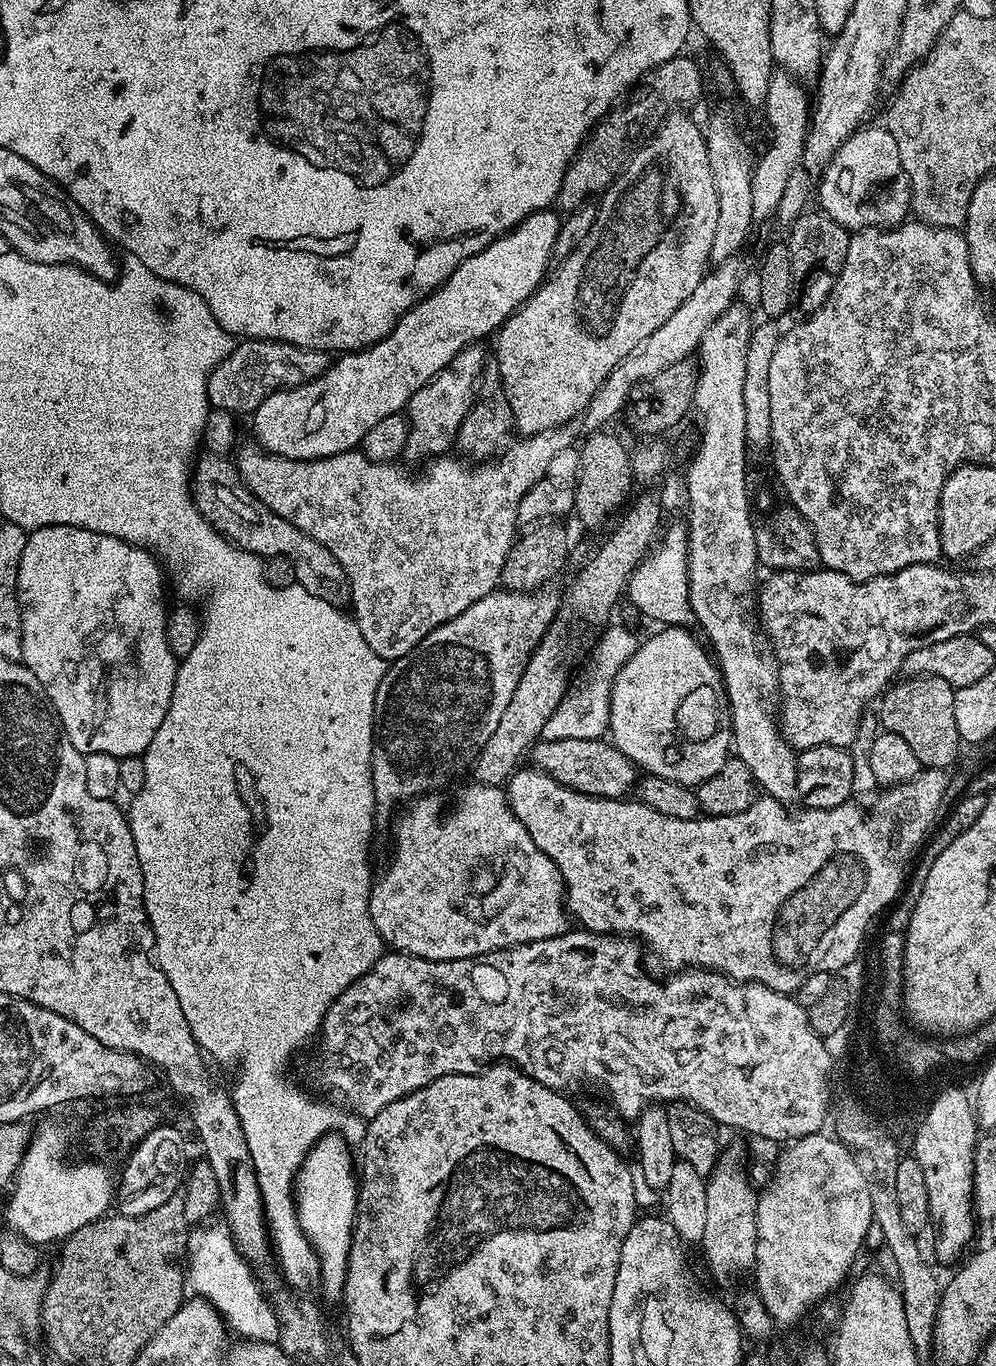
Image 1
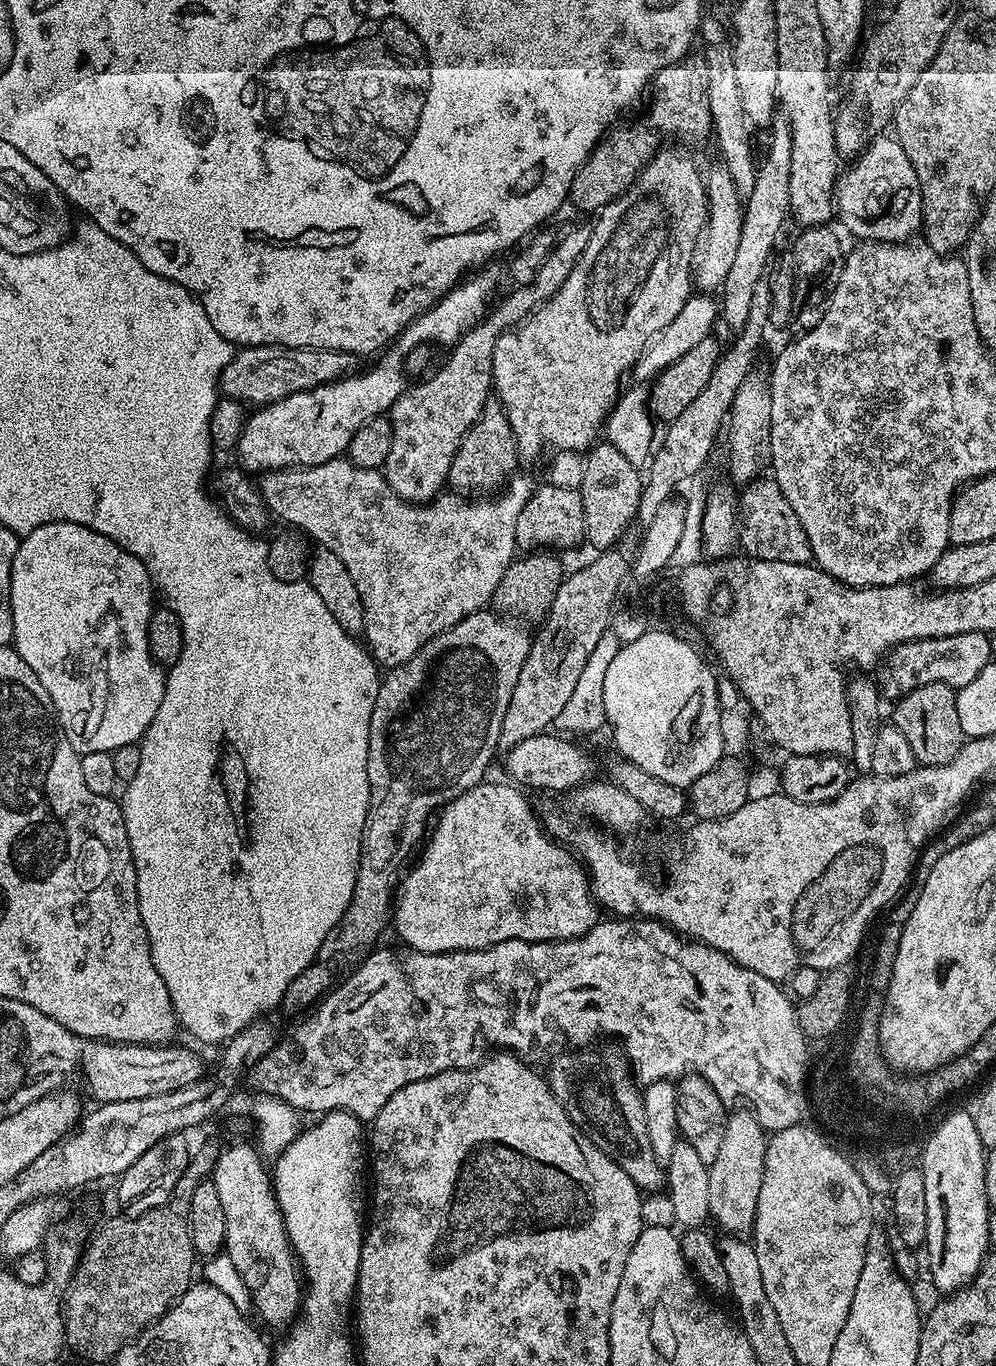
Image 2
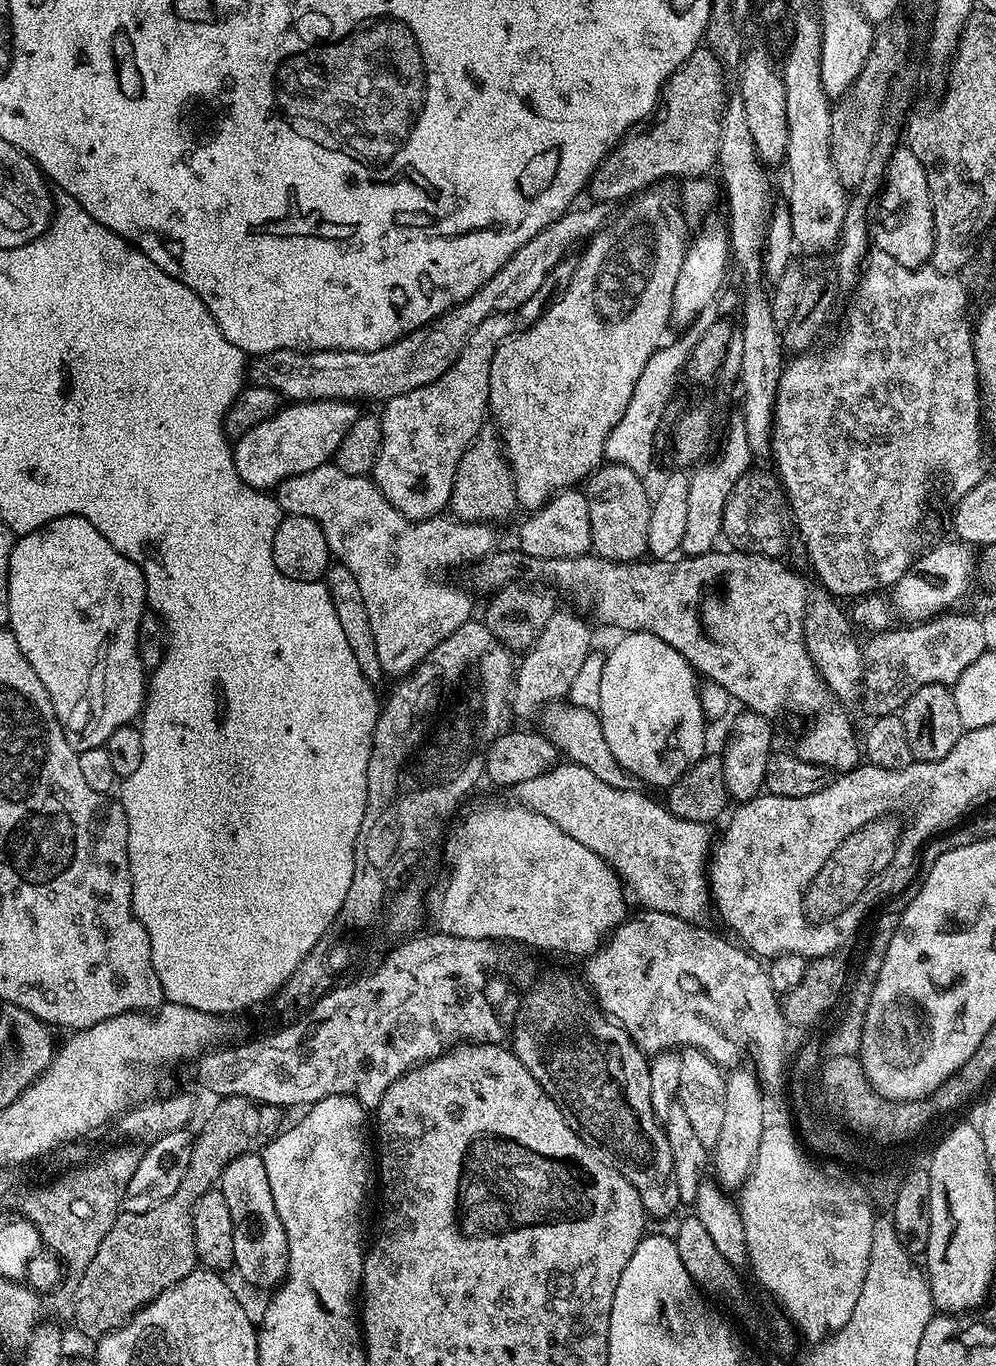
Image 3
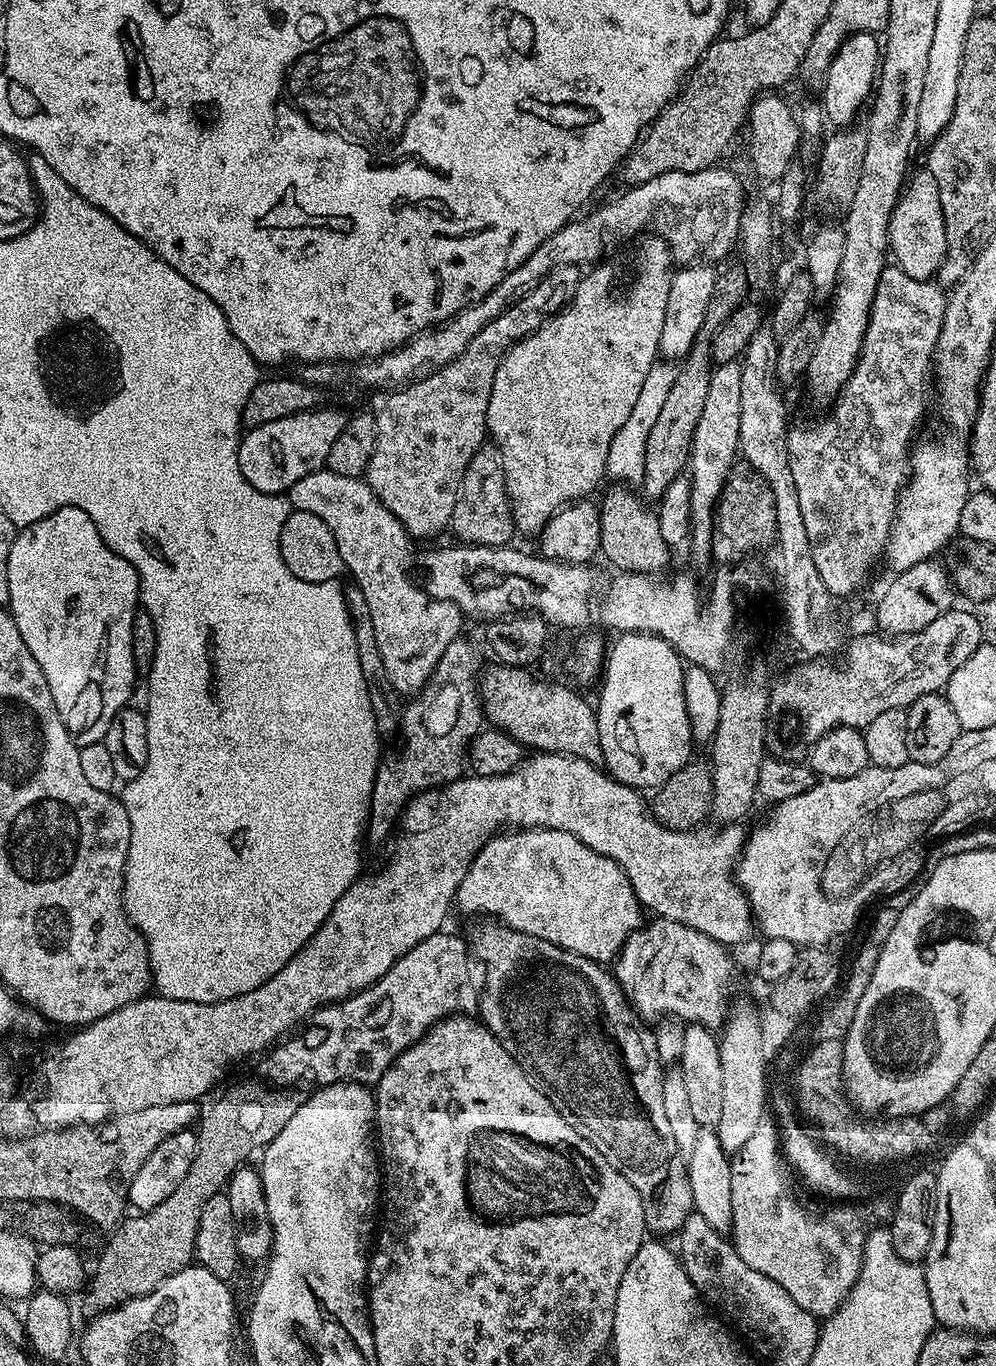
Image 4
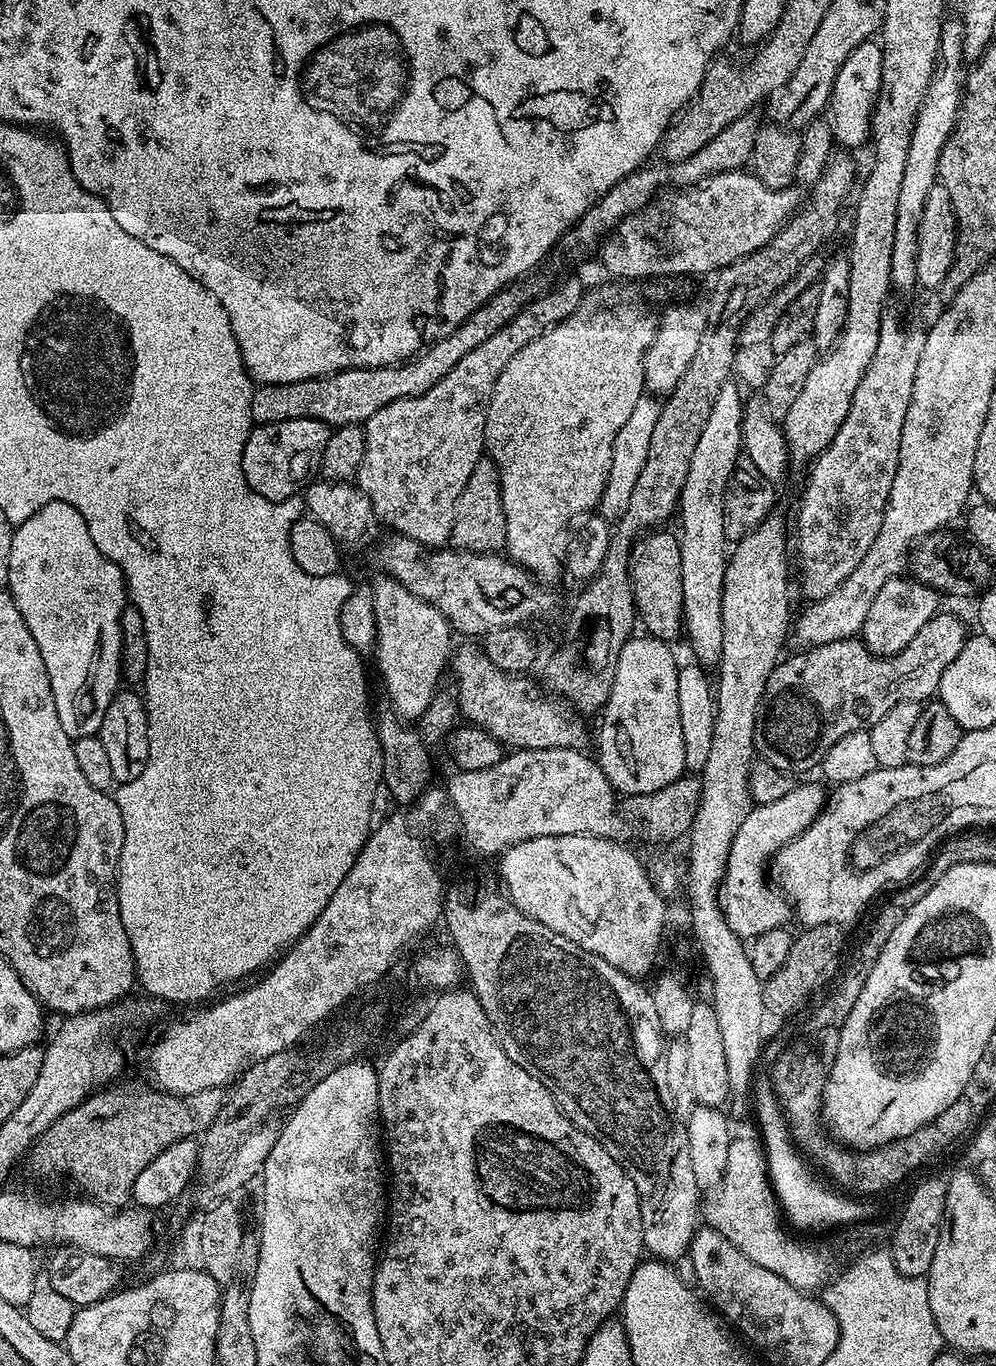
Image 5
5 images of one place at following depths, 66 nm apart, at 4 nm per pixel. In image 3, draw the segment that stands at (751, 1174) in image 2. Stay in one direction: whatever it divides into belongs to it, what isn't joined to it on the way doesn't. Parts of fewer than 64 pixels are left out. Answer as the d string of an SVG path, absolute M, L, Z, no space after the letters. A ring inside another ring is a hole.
M744 1066L727 1073L725 1092L726 1107L723 1112L722 1130L711 1153L710 1164L712 1168L716 1167L715 1183L725 1190L739 1190L748 1181L748 1175L751 1174L752 1166L756 1162L756 1155L760 1152L760 1143L764 1140L765 1093L755 1071L748 1069L747 1072Z

